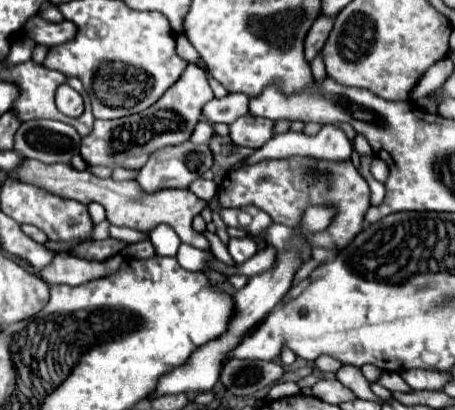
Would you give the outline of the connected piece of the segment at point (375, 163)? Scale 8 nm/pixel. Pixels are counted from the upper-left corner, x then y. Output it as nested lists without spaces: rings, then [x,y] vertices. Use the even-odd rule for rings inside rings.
[[[372,158],[372,162],[370,162],[370,172],[372,172],[372,176],[374,176],[378,182],[384,182],[384,180],[388,178],[388,166],[386,166],[386,162],[380,160],[380,158]]]

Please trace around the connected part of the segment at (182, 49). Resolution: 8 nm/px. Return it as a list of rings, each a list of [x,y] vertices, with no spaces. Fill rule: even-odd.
[[[183,32],[177,35],[176,41],[177,54],[188,63],[196,64],[200,56],[186,36],[184,36]]]

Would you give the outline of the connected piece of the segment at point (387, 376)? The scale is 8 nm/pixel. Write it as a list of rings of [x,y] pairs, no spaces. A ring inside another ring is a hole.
[[[384,372],[378,382],[380,382],[382,386],[386,386],[388,390],[392,390],[392,392],[412,392],[410,386],[406,386],[406,382],[404,382],[404,380],[400,378],[400,374],[396,374],[396,372]]]

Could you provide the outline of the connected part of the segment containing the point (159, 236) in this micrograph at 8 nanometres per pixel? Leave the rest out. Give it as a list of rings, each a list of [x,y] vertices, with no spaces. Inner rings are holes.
[[[158,226],[150,232],[150,242],[154,246],[154,252],[158,256],[176,256],[178,246],[180,246],[180,238],[174,230],[170,230],[170,226]]]

